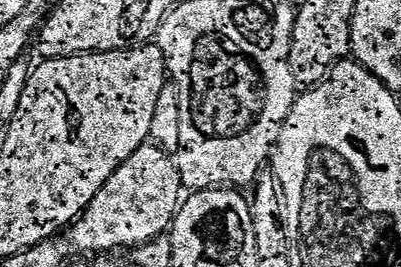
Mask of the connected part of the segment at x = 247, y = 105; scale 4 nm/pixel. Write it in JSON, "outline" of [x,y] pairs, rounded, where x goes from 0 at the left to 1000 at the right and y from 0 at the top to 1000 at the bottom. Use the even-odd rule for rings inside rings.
{"outline":[[[534,135],[509,146],[509,169],[494,161],[489,139],[484,139],[484,146],[464,146],[459,161],[449,154],[449,184],[439,184],[439,191],[449,191],[451,202],[416,206],[416,262],[426,277],[454,273],[469,296],[479,341],[469,404],[484,446],[484,461],[494,461],[499,483],[509,483],[509,491],[519,491],[519,498],[534,498],[534,483],[539,483],[544,498],[549,498],[549,483],[559,483],[559,491],[569,491],[564,506],[589,506],[589,498],[599,498],[599,491],[623,461],[623,446],[638,431],[638,416],[643,416],[643,371],[651,360],[651,341],[643,333],[638,273],[623,266],[623,251],[618,251],[608,228],[599,228],[599,221],[589,221],[589,213],[579,221],[574,206],[564,206],[564,191],[554,191],[554,165],[534,154]],[[579,258],[589,266],[589,326],[539,326],[539,318],[529,326],[529,311],[539,311],[539,303],[559,303],[559,296],[569,296],[569,288],[579,296],[579,288],[584,288],[584,281],[579,281]]]}

